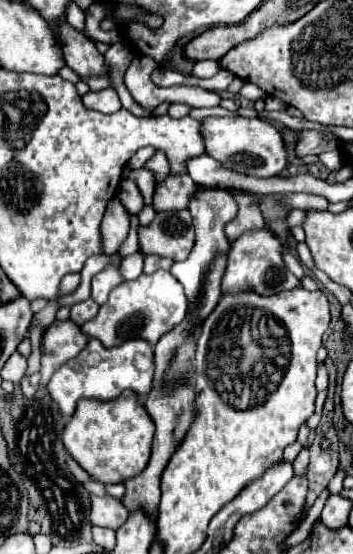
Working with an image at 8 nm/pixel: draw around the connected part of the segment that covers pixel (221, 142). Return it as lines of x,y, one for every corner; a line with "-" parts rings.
208,116
200,120
200,134
204,138
206,154
220,162
224,168
256,178
272,178
278,176
286,168
286,152
280,132
258,118
218,118

